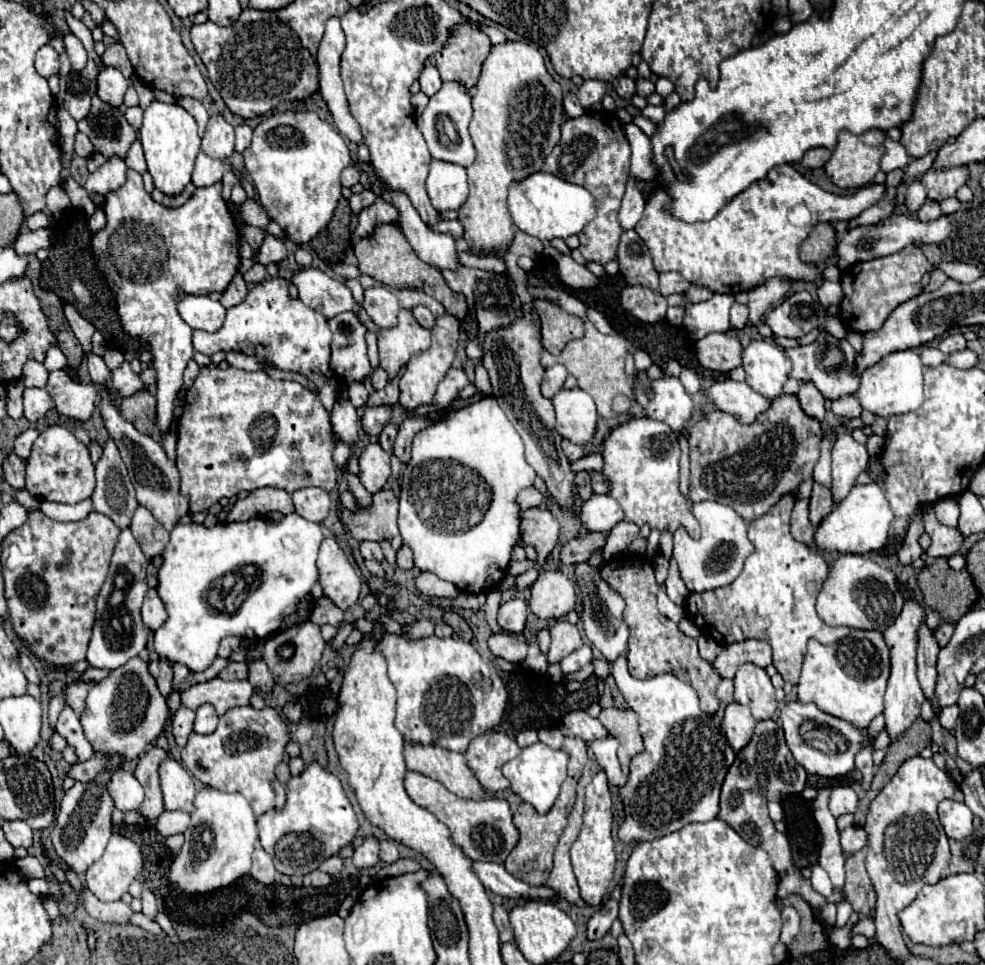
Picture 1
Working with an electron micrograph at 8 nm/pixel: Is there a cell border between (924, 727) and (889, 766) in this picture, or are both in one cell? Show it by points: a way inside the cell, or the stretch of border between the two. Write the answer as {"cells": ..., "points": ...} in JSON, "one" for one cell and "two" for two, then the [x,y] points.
{"cells":"one","points":[[908,747]]}

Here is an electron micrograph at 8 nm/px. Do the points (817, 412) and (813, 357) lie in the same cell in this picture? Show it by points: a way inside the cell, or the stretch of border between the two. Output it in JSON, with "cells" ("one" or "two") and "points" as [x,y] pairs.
{"cells":"two","points":[[799,383],[805,382],[813,384],[818,389],[818,392],[822,394],[824,400],[827,403]]}

